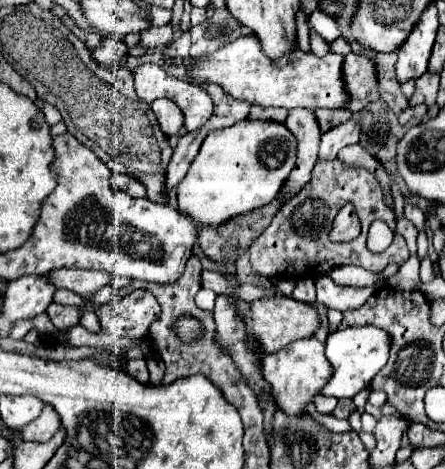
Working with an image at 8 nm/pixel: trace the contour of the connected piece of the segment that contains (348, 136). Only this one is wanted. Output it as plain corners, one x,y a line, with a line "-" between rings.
347,120
335,128
331,128
329,132
321,134
321,150
317,160
333,160
337,158
337,152
341,148
345,148
347,144
355,144
359,140
361,128
355,120

